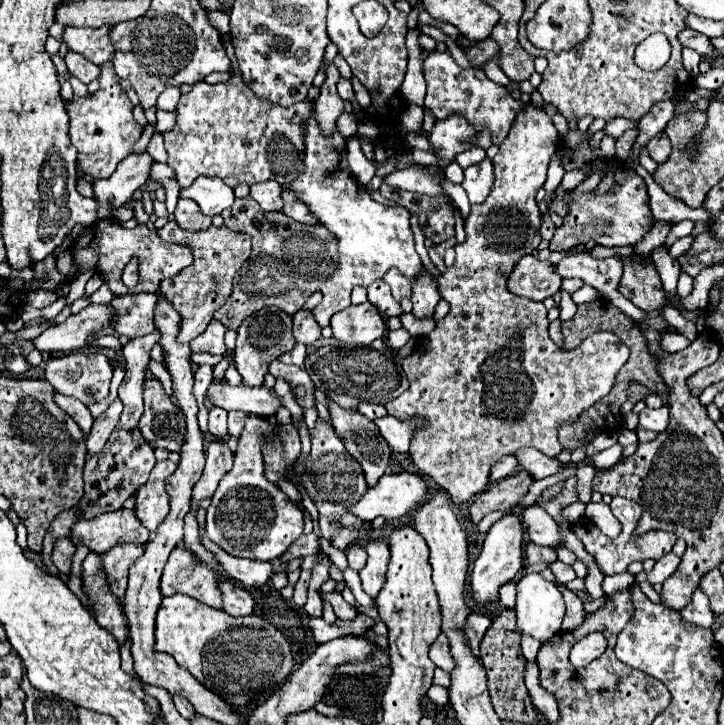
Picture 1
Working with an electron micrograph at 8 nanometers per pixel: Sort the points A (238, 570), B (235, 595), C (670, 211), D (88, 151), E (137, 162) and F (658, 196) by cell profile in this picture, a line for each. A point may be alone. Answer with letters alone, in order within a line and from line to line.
A
B
C F
D
E

